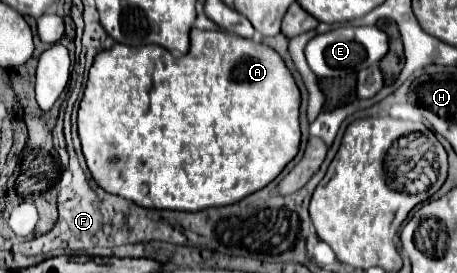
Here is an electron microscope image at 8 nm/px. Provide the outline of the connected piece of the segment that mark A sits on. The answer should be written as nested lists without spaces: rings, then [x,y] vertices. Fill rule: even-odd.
[[[191,30],[191,46],[189,52],[175,58],[169,50],[163,46],[125,46],[125,44],[113,44],[113,48],[103,50],[95,56],[93,66],[89,68],[87,86],[79,104],[77,114],[77,128],[79,128],[79,140],[83,148],[85,162],[91,170],[93,180],[109,194],[117,194],[125,200],[131,200],[143,208],[157,208],[157,210],[185,210],[185,212],[199,212],[203,208],[211,206],[227,206],[235,204],[241,198],[261,190],[267,186],[273,178],[279,176],[279,172],[295,158],[299,152],[299,104],[301,94],[299,88],[287,70],[283,58],[271,50],[269,46],[261,42],[253,42],[247,38],[239,38],[235,34],[223,32],[223,30]]]

